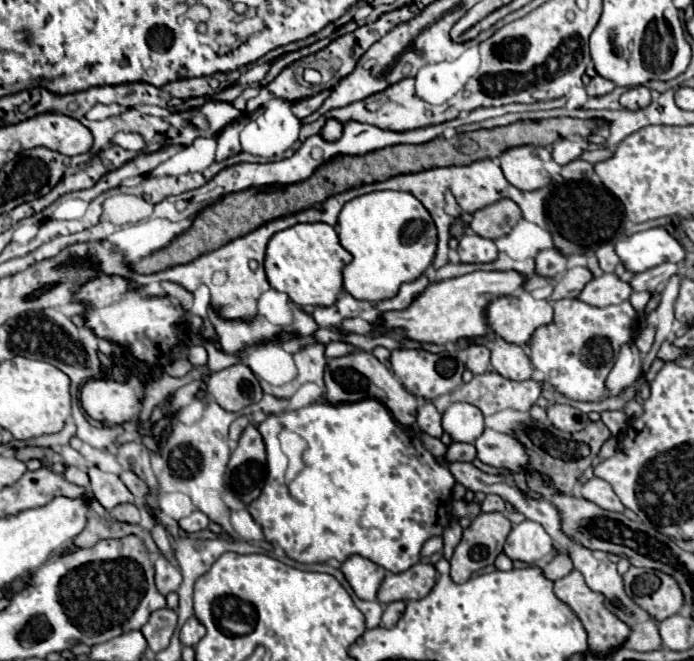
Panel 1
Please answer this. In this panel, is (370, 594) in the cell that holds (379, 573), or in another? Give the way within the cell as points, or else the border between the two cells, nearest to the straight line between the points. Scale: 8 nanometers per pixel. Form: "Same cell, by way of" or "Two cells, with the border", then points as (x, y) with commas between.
Same cell, by way of (370, 583)

